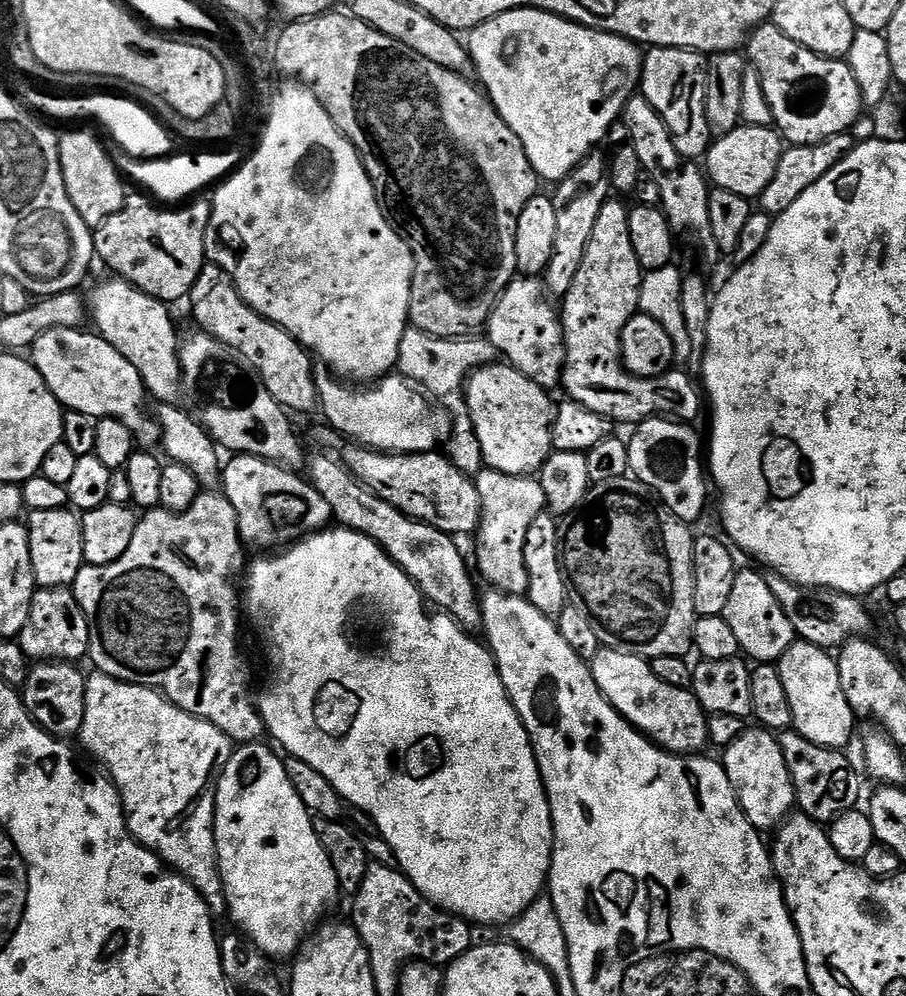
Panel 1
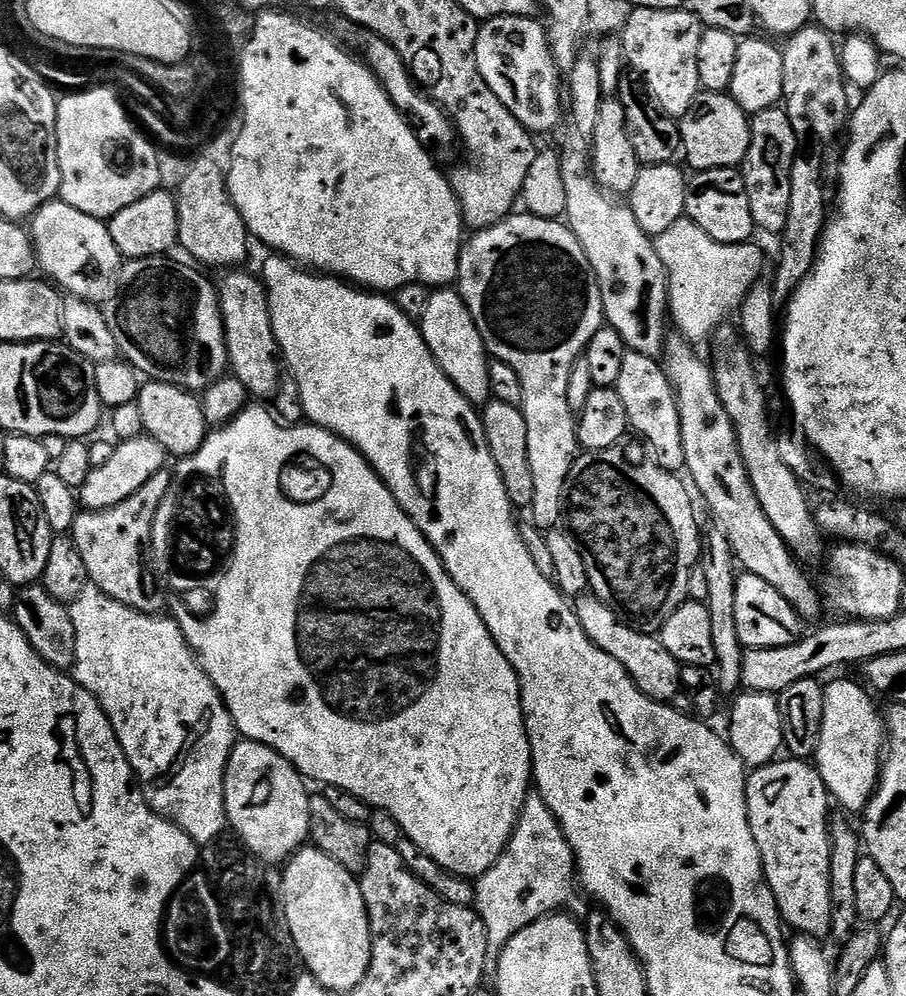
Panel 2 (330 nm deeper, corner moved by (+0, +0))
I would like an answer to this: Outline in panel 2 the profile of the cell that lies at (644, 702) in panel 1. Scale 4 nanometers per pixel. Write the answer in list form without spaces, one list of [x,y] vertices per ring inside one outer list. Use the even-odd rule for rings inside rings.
[[[591,594],[579,597],[575,601],[574,611],[590,642],[594,642],[594,646],[598,646],[606,654],[610,654],[610,658],[617,660],[628,671],[628,677],[633,680],[637,688],[641,688],[649,698],[671,702],[681,692],[682,666],[672,657],[670,650],[662,646],[660,639],[642,634],[638,630],[630,630],[630,626],[623,624],[614,614],[614,610],[610,610],[610,606],[606,606],[597,596]]]

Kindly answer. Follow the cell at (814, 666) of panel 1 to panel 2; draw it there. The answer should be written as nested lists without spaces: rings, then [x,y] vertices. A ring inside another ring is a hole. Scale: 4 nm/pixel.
[[[832,680],[824,684],[822,730],[814,757],[814,767],[829,797],[835,803],[837,800],[846,811],[856,814],[863,813],[876,792],[886,751],[885,717],[876,709],[873,697],[861,688],[852,680]]]

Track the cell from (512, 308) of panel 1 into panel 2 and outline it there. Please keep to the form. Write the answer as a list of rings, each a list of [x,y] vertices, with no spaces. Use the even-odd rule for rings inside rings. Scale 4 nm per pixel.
[[[513,214],[492,228],[477,231],[460,249],[458,291],[470,310],[492,360],[501,360],[518,374],[522,382],[522,411],[526,418],[526,450],[530,454],[530,474],[534,474],[534,502],[531,523],[552,530],[566,512],[568,475],[578,455],[577,417],[568,401],[570,374],[576,361],[588,349],[590,338],[605,327],[602,290],[598,278],[582,250],[582,242],[560,220],[527,214]]]

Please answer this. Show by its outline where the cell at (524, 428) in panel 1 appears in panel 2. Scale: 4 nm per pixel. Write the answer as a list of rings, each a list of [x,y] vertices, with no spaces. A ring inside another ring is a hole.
[[[436,290],[425,299],[424,311],[418,320],[420,333],[438,366],[454,382],[454,386],[473,404],[483,406],[492,399],[490,390],[490,357],[482,334],[456,290]]]

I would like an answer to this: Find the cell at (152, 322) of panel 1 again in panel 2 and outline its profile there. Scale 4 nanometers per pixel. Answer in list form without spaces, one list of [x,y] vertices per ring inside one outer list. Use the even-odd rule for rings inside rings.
[[[57,198],[44,204],[31,217],[30,235],[39,271],[44,271],[43,275],[61,293],[97,306],[108,303],[120,279],[122,257],[105,221],[82,214],[82,210],[74,210],[74,206]]]

